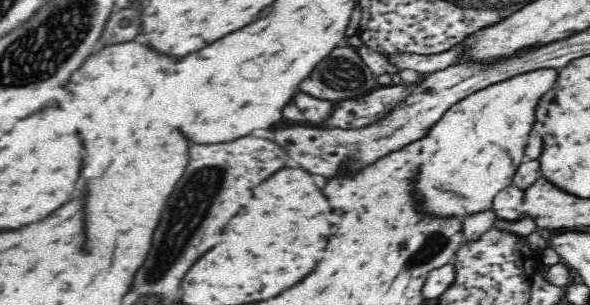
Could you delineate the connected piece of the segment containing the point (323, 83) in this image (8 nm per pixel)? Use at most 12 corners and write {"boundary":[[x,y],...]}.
{"boundary":[[344,44],[300,90],[320,100],[362,98],[381,85]]}

